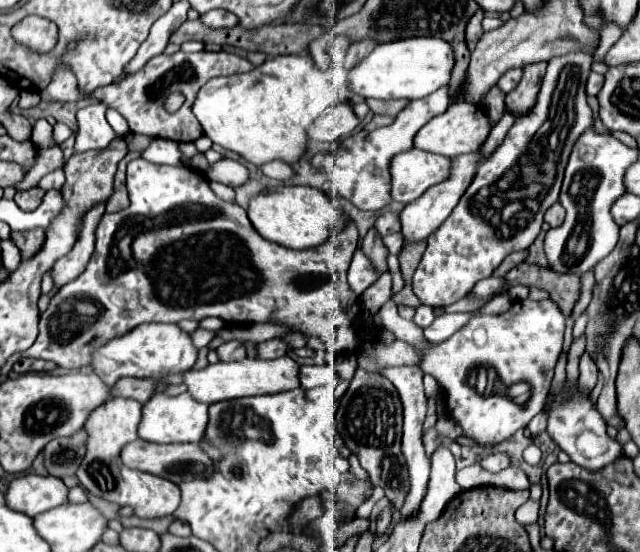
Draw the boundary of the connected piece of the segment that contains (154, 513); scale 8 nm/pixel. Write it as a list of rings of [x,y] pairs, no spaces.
[[[111,398],[105,404],[101,404],[95,412],[91,412],[91,418],[85,426],[89,434],[87,454],[77,470],[77,478],[81,480],[83,488],[87,488],[91,494],[117,506],[135,508],[135,516],[139,518],[159,518],[171,514],[179,506],[177,484],[149,472],[127,468],[121,460],[123,446],[139,438],[137,426],[141,422],[141,414],[143,404],[133,398]]]

